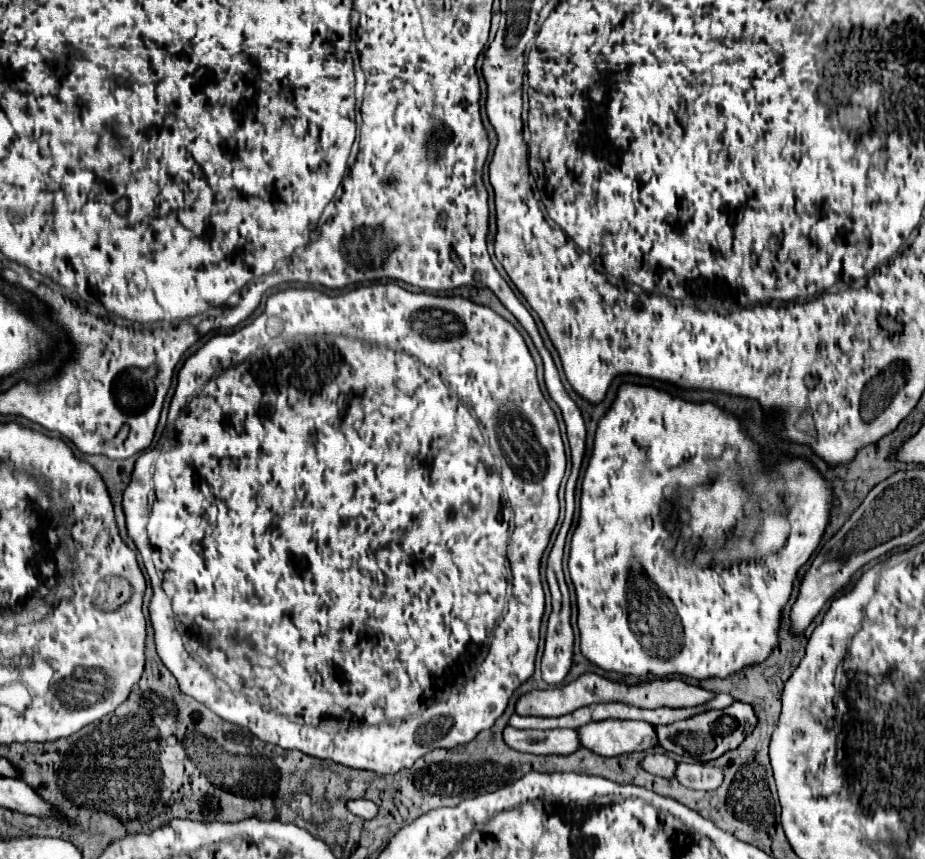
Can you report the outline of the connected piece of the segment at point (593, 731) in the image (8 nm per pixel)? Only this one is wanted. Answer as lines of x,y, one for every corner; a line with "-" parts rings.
604,720
578,728
580,744
600,756
620,756
644,752
658,746
656,730
648,722

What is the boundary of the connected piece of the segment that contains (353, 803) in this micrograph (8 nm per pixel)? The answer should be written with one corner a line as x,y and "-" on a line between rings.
350,800
350,802
348,802
348,810
350,810
352,814
364,818
364,820
374,818
374,816
378,814
378,806
376,806
374,802
370,802
370,800

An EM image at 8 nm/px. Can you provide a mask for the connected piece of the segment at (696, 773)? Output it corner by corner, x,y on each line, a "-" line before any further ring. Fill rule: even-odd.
680,762
676,770
676,780
692,790
716,790
724,780
724,768
712,766
708,762

